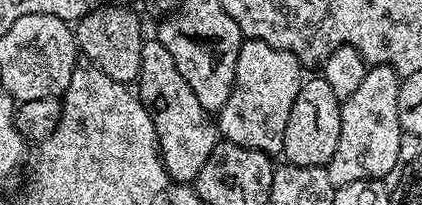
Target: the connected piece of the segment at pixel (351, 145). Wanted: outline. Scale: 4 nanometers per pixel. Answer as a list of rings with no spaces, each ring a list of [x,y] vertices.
[[[371,66],[364,73],[364,82],[352,92],[352,97],[341,100],[340,141],[336,141],[336,153],[332,153],[328,164],[331,183],[335,189],[352,185],[365,179],[385,180],[399,166],[400,141],[403,137],[400,117],[398,116],[398,88],[400,76],[393,67]]]

